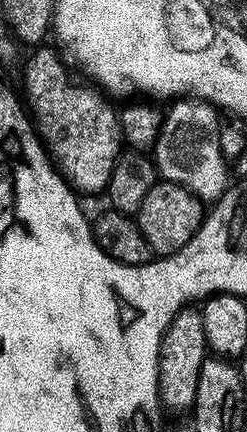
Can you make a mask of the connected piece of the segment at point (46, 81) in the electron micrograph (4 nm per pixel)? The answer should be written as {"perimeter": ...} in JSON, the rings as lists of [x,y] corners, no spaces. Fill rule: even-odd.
{"perimeter":[[[48,44],[33,50],[36,51],[24,62],[23,97],[34,119],[37,133],[55,169],[63,174],[65,182],[73,190],[81,195],[103,195],[110,184],[114,164],[122,153],[117,107],[112,107],[113,103],[91,81],[75,73],[72,75],[68,71],[69,63],[59,53],[56,55]]]}

